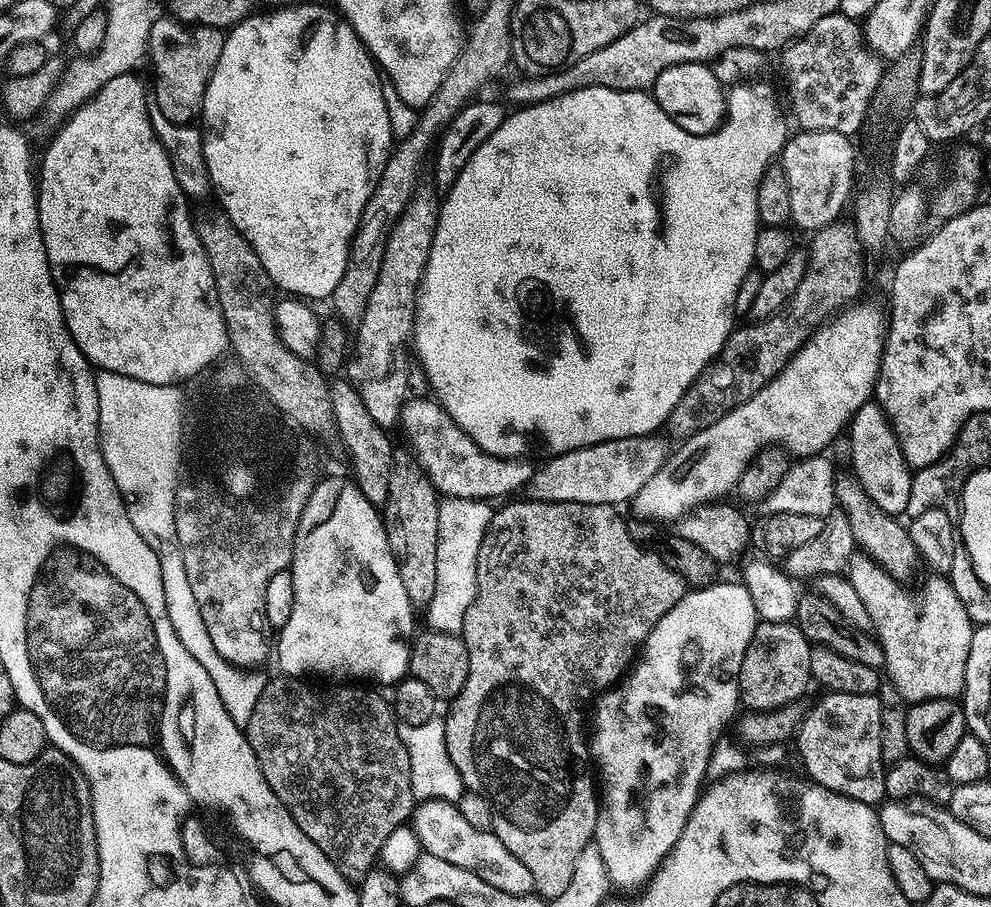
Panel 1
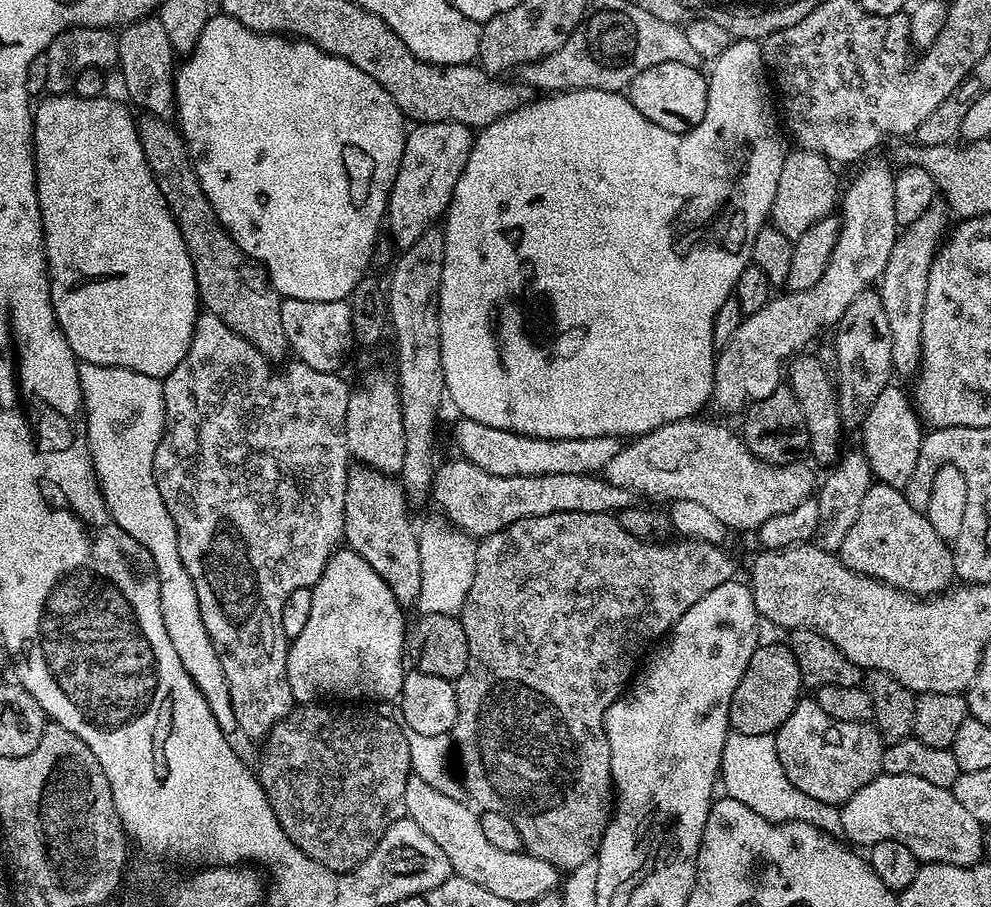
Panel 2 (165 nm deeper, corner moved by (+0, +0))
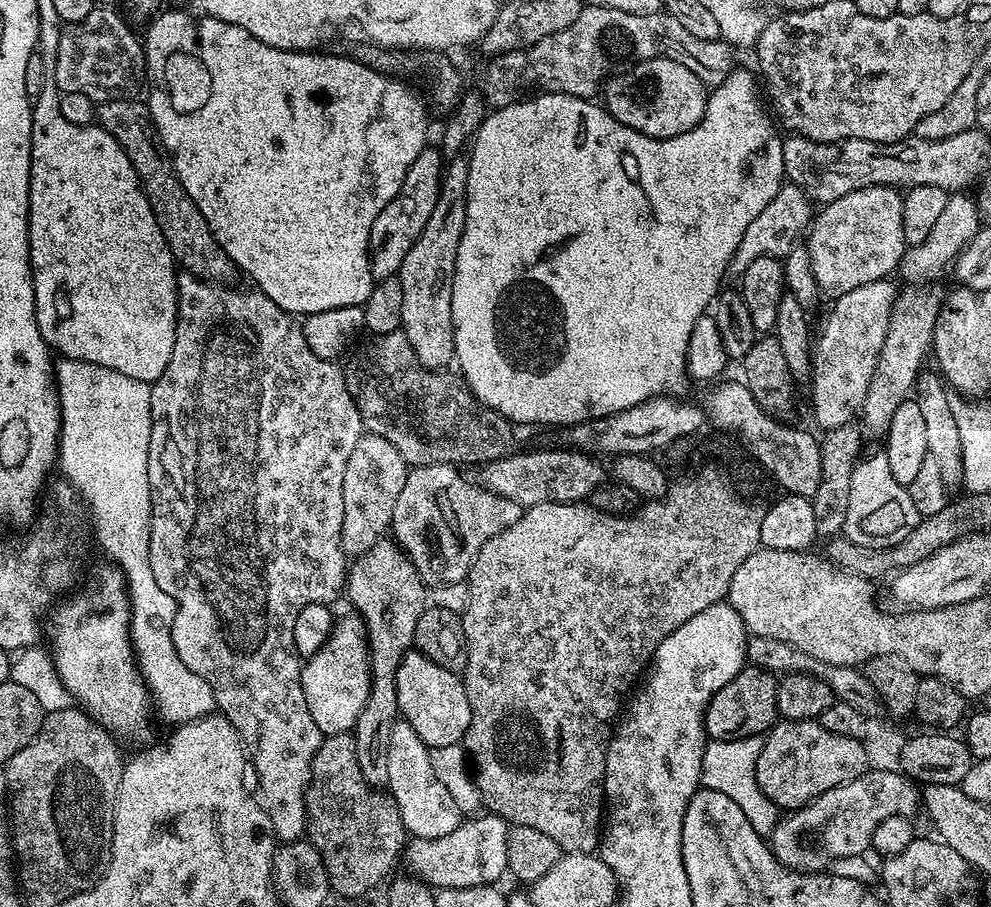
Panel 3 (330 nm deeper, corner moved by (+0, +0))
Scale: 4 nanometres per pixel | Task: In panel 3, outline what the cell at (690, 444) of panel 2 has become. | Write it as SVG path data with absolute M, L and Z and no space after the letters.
M540 448L537 452L513 452L502 459L492 460L491 463L483 465L480 478L483 487L489 492L494 492L508 500L514 501L521 506L531 506L542 502L562 502L563 504L575 504L587 501L588 495L600 487L606 480L606 468L600 464L599 459L585 454L579 450L567 450L563 452L560 448Z

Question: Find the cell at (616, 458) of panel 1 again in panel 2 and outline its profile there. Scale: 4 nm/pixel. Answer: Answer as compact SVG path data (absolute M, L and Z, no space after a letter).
M867 164L841 195L839 236L822 277L809 289L785 291L768 300L761 310L743 317L732 338L719 349L712 384L713 405L736 412L751 401L768 398L781 387L789 361L818 332L835 327L850 302L880 278L900 233L894 211L894 172L884 164Z

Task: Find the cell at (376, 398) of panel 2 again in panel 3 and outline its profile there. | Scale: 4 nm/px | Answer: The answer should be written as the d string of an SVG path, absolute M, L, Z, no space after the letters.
M360 435L358 446L354 446L346 462L346 474L342 474L342 550L345 557L363 556L391 529L394 506L402 486L406 486L409 471L410 465L386 438Z

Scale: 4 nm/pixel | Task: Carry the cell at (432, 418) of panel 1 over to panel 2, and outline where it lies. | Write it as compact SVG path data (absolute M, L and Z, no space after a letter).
M461 419L456 428L456 444L460 447L459 455L469 460L474 466L486 470L486 474L499 476L541 476L542 474L582 474L595 476L603 473L604 467L618 454L622 447L621 437L603 436L602 438L534 438L523 436L510 430L498 430L494 426L482 426L482 422Z

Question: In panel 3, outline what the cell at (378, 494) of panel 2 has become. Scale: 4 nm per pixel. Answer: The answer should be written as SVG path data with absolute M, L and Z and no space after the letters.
M382 538L369 552L355 557L346 577L346 600L353 604L355 615L364 622L368 635L368 657L370 658L370 694L366 698L366 706L362 706L362 714L358 714L358 722L354 729L356 753L358 754L358 770L362 770L362 778L370 787L380 790L390 778L390 730L394 730L400 716L398 706L398 662L416 643L416 627L418 618L422 618L426 607L426 585L416 573L416 569L408 563L399 547L391 539Z

